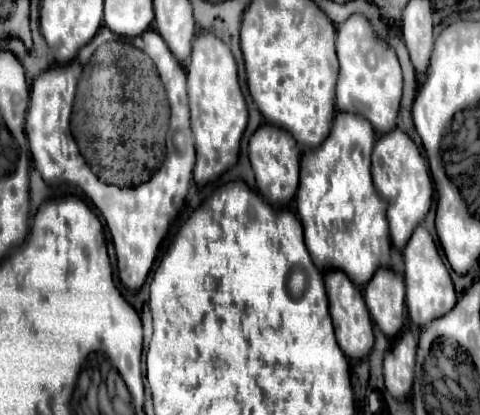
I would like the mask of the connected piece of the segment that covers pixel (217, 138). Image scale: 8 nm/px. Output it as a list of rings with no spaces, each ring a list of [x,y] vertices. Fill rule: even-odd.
[[[201,33],[193,41],[193,55],[185,67],[191,131],[195,139],[197,163],[195,183],[205,185],[237,163],[239,141],[247,127],[247,103],[239,87],[237,63],[229,47],[211,33]]]

